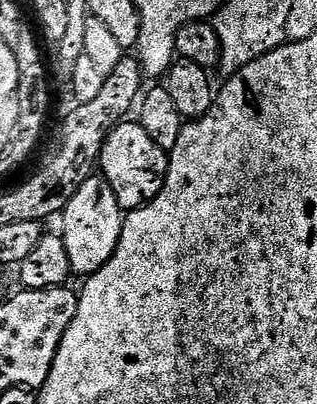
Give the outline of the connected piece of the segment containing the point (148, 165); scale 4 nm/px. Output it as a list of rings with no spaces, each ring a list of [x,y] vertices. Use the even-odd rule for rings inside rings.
[[[136,122],[116,124],[117,123],[114,123],[112,127],[104,133],[103,139],[100,141],[99,160],[101,156],[101,169],[99,169],[99,172],[105,183],[109,185],[109,189],[116,194],[117,203],[121,205],[122,209],[132,210],[146,203],[147,197],[154,191],[155,185],[159,180],[159,164],[157,168],[157,159],[159,159],[160,156],[162,159],[163,152],[147,132],[141,128],[140,124]]]

